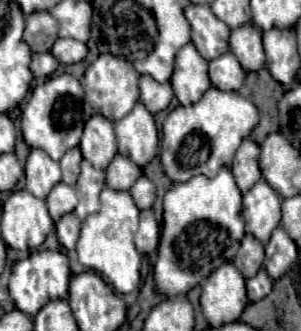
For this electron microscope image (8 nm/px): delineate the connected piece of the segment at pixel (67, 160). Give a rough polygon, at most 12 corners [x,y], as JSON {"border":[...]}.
{"border":[[72,148],[60,160],[62,182],[74,186],[82,152]]}

